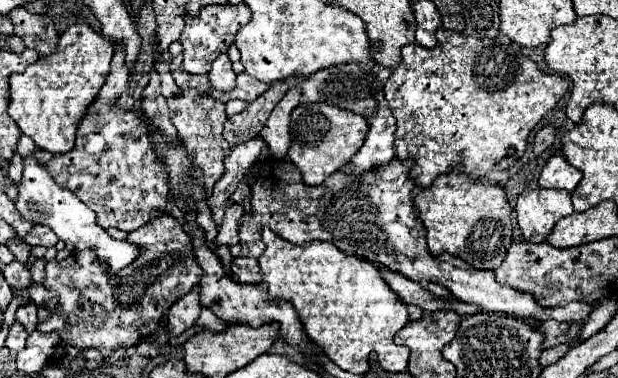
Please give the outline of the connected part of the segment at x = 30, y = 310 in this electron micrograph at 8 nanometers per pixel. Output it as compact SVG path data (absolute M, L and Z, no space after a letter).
M34 303L20 305L18 311L16 311L16 321L24 325L24 329L26 329L28 335L30 335L32 331L36 331L36 323L38 323L38 317L36 317L36 305L34 305Z

